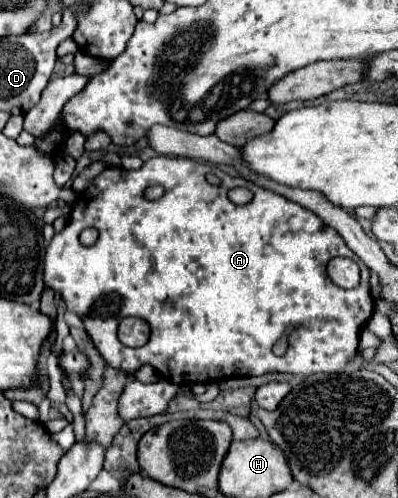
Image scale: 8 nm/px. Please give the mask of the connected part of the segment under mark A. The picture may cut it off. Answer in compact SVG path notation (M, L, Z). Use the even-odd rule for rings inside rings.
M158 155L154 159L148 159L140 169L136 171L126 171L122 167L106 167L90 185L88 189L84 189L82 193L78 193L78 199L76 199L76 205L72 205L72 213L68 217L68 225L54 235L54 239L50 241L50 245L46 247L46 253L44 253L44 285L50 287L52 291L60 293L62 299L66 301L68 305L68 311L74 311L82 321L84 321L84 327L90 335L90 339L94 341L96 349L100 351L100 355L104 357L104 361L126 373L128 377L134 377L134 373L142 367L142 365L152 365L156 369L156 373L160 373L160 377L164 377L166 381L174 383L174 385L180 385L180 387L186 387L186 385L192 385L192 383L210 383L214 379L230 379L230 377L250 377L250 375L264 375L264 373L292 373L292 375L312 375L312 373L340 373L344 371L344 367L358 355L358 333L360 329L366 325L368 317L372 315L374 311L374 303L372 303L372 297L370 297L370 283L368 283L368 275L370 275L370 269L358 259L354 257L354 251L350 251L342 237L338 235L336 229L328 227L322 223L322 219L304 209L302 205L270 191L270 189L264 189L240 175L228 175L224 173L222 169L218 169L216 165L210 165L210 163L202 163L202 161L194 161L194 159L186 159L186 157L168 157L168 155ZM208 173L214 173L216 177L220 177L222 185L220 187L214 187L206 181L206 175ZM152 185L162 185L164 187L164 195L160 199L156 199L156 203L152 203L150 199L144 197L144 191ZM230 187L248 187L252 193L254 193L254 199L248 203L248 205L234 205L230 199L228 199L228 189ZM86 227L96 227L100 231L100 237L98 241L92 245L92 247L86 247L80 243L80 233L86 229ZM332 257L350 257L358 263L360 267L360 285L354 287L354 289L342 289L338 285L334 285L330 281L330 277L326 275L326 265ZM124 317L140 317L140 319L146 319L152 333L150 333L150 341L144 345L144 347L138 347L138 349L130 349L126 345L120 343L116 331L118 331L118 323L120 319ZM282 335L288 335L288 351L286 355L282 357L276 357L272 347L274 343L282 337Z

